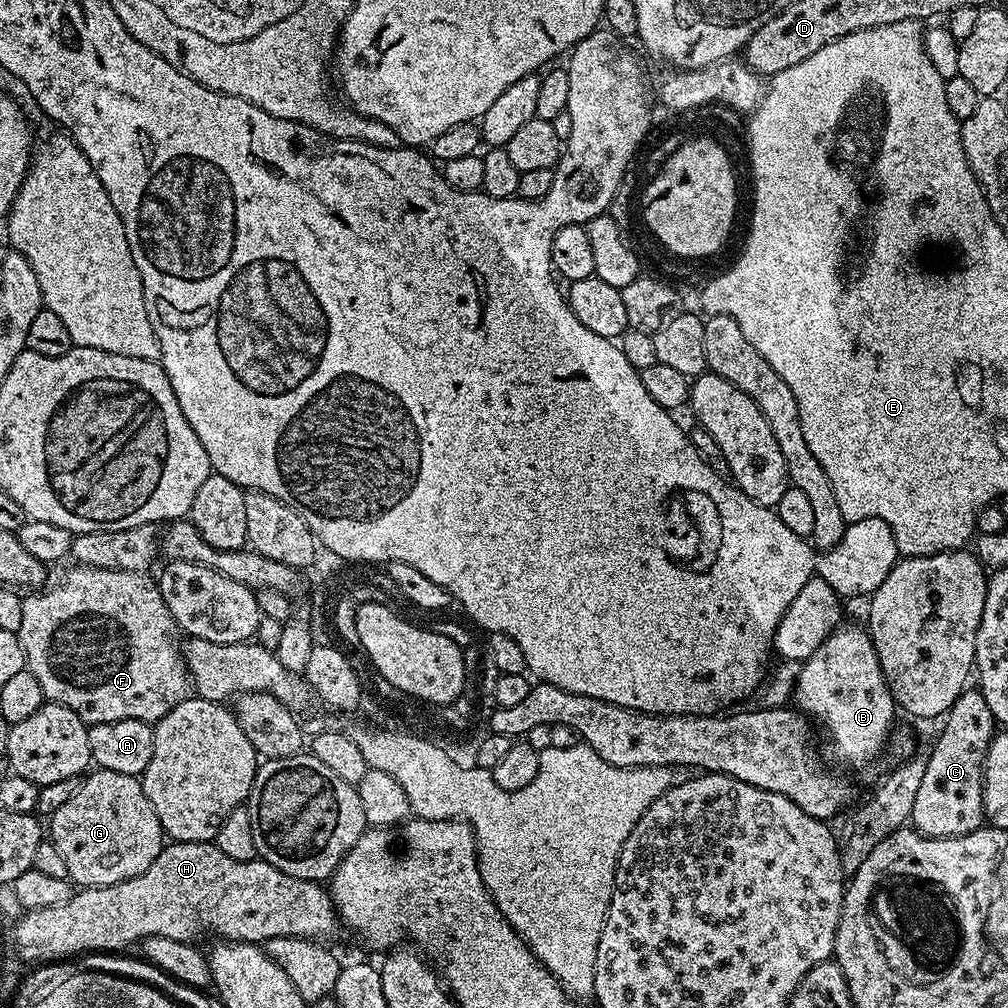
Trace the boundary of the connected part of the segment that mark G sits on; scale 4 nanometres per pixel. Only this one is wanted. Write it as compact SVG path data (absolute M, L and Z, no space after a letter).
M105 768L89 771L81 779L79 790L52 813L50 823L52 825L46 828L47 835L66 861L68 880L80 888L105 888L126 882L145 872L166 847L164 827L158 822L158 814L154 814L154 806L150 806L150 798L146 798L141 777L114 774L114 770Z

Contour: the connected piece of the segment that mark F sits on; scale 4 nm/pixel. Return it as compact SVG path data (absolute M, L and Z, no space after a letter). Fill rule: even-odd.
M72 566L72 569L65 574L64 580L58 581L53 588L45 587L43 590L36 590L24 596L22 626L18 633L20 645L24 651L26 668L37 678L38 686L42 686L42 694L47 703L61 704L74 710L74 714L78 714L78 718L82 718L84 724L91 726L102 722L122 722L122 718L138 718L155 722L162 719L170 710L174 710L178 702L189 699L188 668L184 665L181 641L179 639L176 641L178 625L170 614L170 610L164 605L159 583L153 577L151 580L150 577L151 575L142 572L119 572L118 570Z

